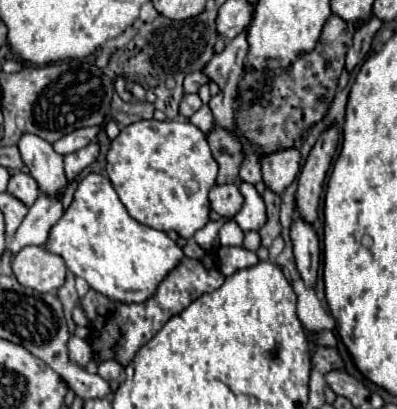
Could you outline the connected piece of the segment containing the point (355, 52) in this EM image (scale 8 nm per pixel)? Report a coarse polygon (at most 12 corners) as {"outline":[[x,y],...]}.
{"outline":[[369,18],[353,36],[345,70],[351,72],[371,50],[381,20]]}

